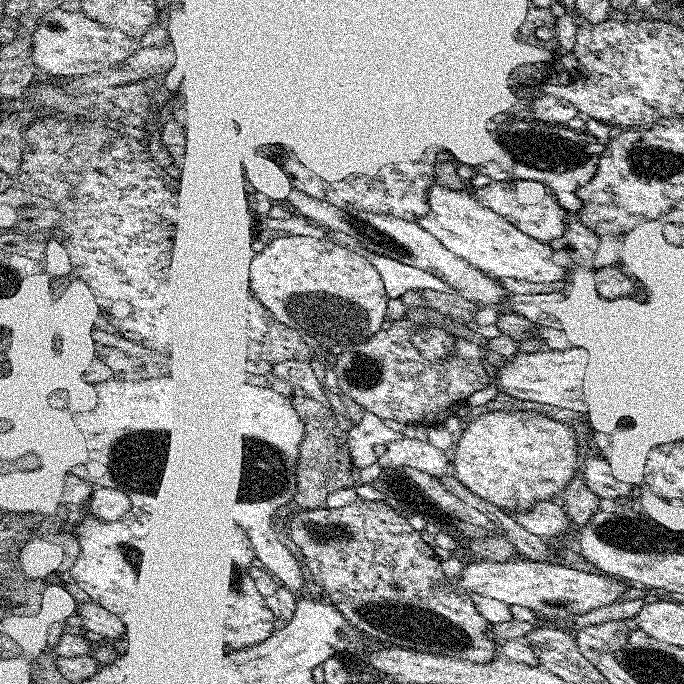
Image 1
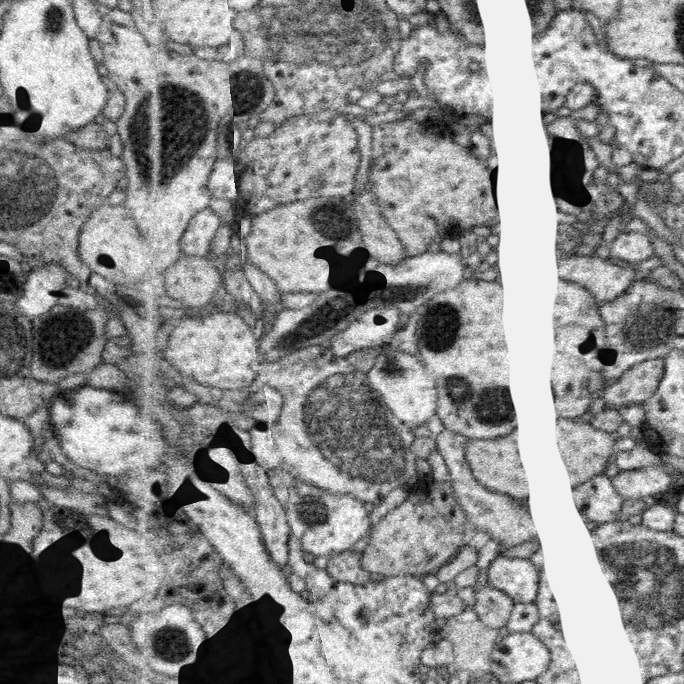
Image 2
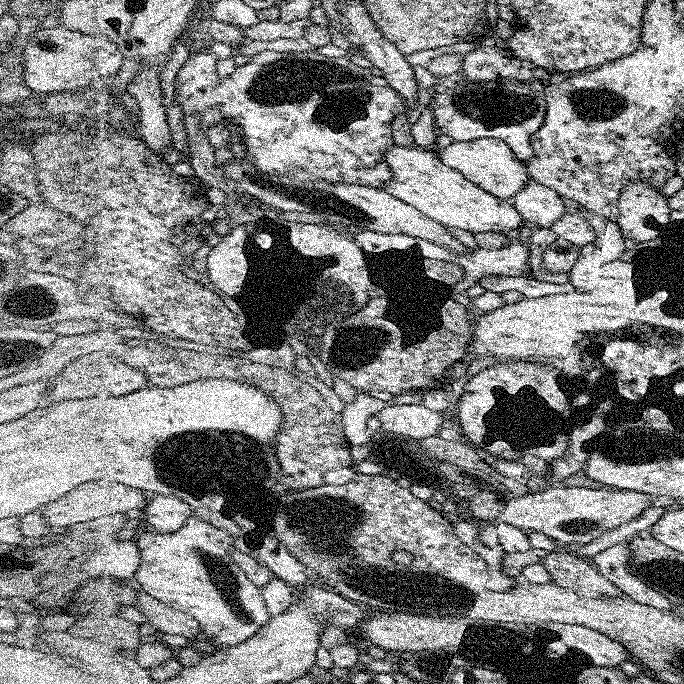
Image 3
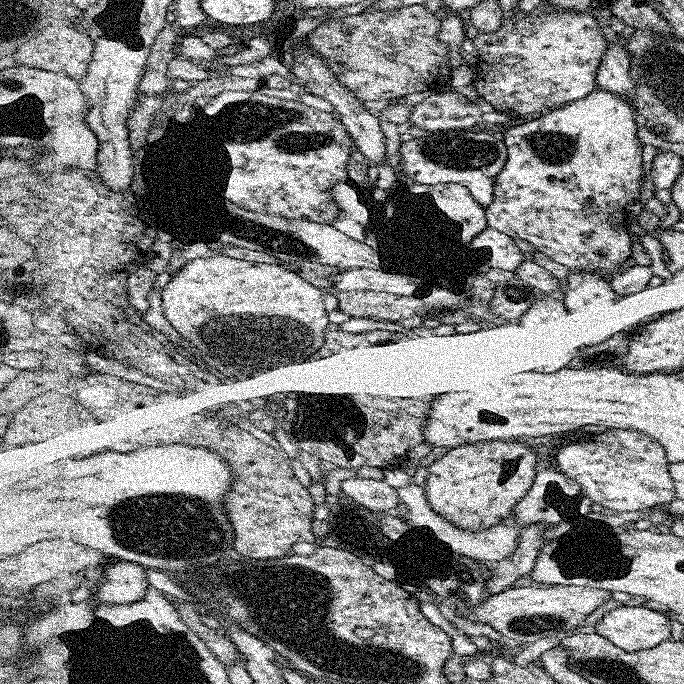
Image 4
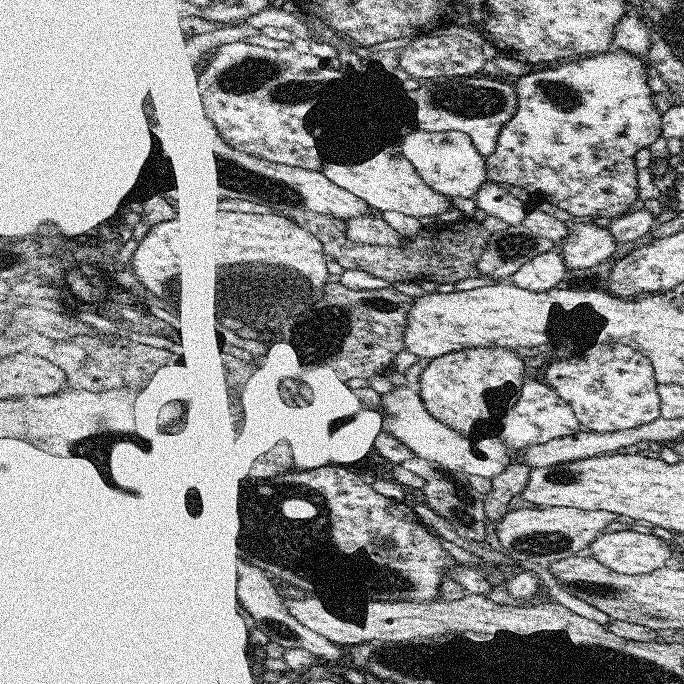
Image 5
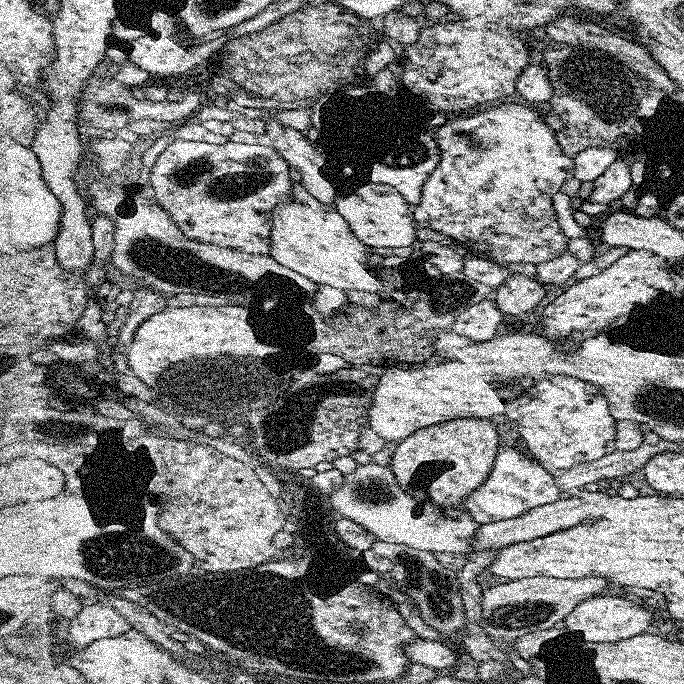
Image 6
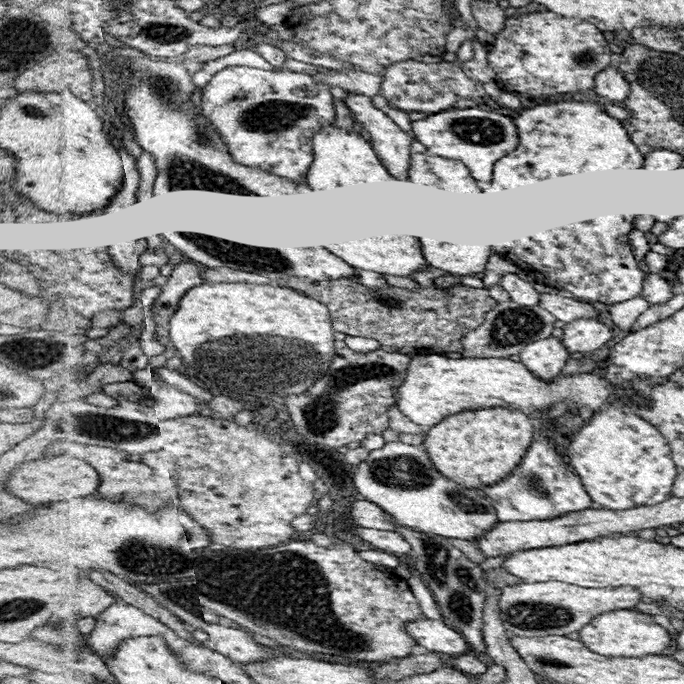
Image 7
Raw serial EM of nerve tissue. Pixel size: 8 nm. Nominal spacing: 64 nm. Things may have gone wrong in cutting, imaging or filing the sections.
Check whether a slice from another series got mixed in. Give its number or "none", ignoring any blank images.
2

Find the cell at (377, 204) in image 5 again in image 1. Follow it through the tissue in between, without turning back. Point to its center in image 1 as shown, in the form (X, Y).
(471, 231)

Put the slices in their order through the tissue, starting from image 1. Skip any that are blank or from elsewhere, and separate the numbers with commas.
1, 3, 4, 5, 6, 7

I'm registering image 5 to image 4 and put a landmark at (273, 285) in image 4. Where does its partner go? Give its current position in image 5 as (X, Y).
(273, 236)

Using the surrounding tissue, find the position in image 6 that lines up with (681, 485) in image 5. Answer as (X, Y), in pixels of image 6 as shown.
(638, 519)

